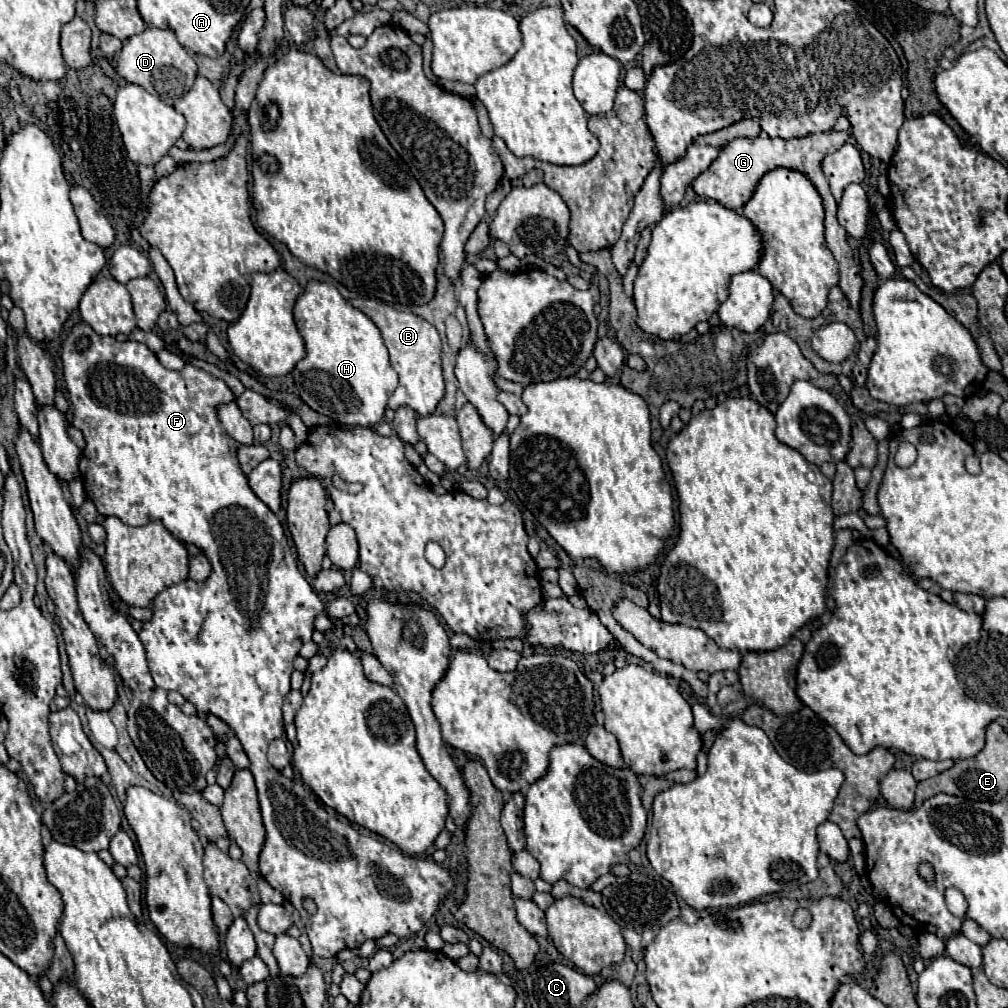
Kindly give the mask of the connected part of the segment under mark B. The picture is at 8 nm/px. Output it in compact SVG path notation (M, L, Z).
M354 298L354 300L350 300L350 304L358 310L362 310L378 326L378 330L382 332L384 344L390 352L392 368L400 376L400 384L398 384L396 392L390 396L388 406L394 410L398 406L410 406L418 412L418 416L432 414L436 410L438 402L444 398L444 378L442 378L442 366L440 366L442 342L440 342L436 328L430 322L426 322L424 318L420 318L416 314L400 312L380 300Z

